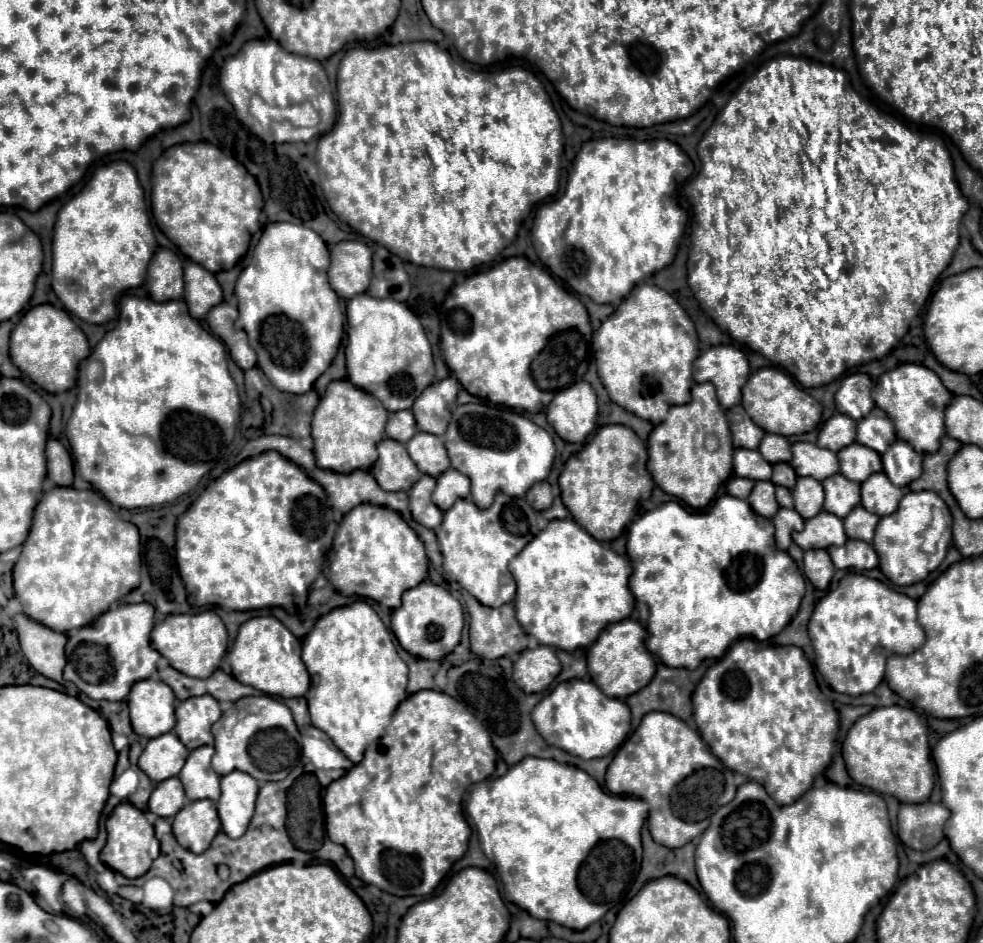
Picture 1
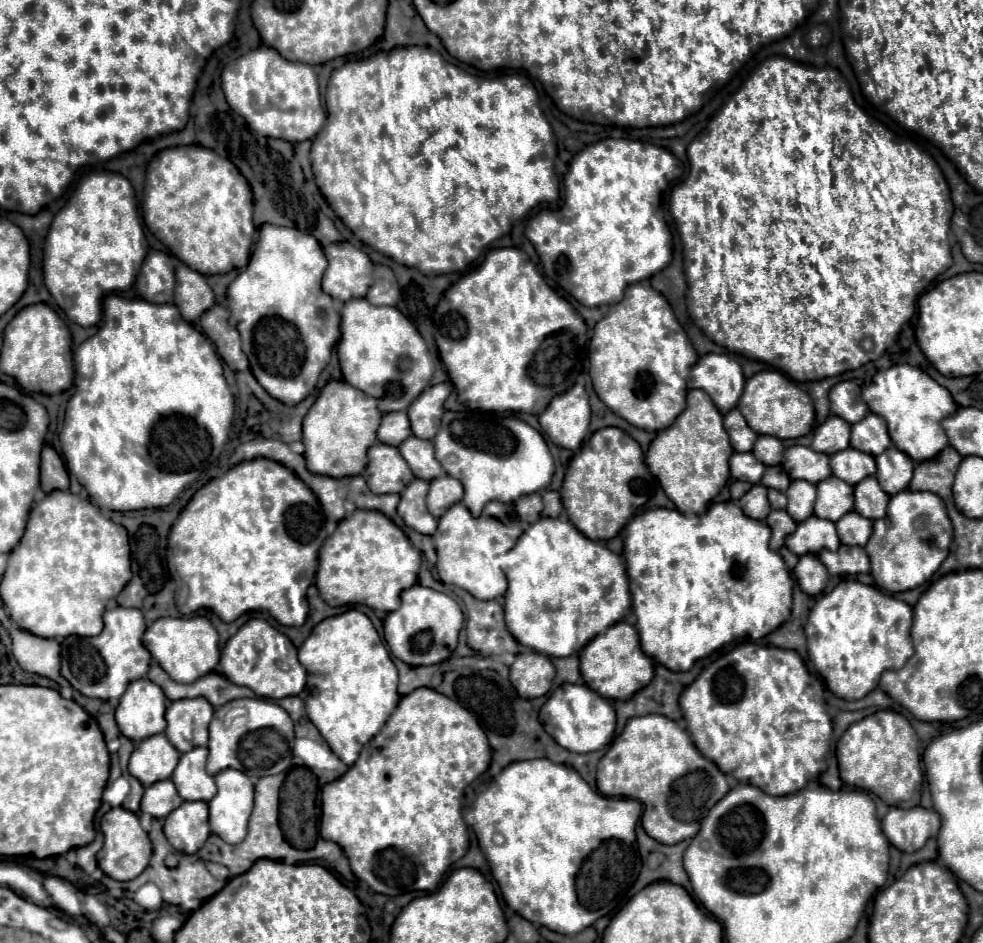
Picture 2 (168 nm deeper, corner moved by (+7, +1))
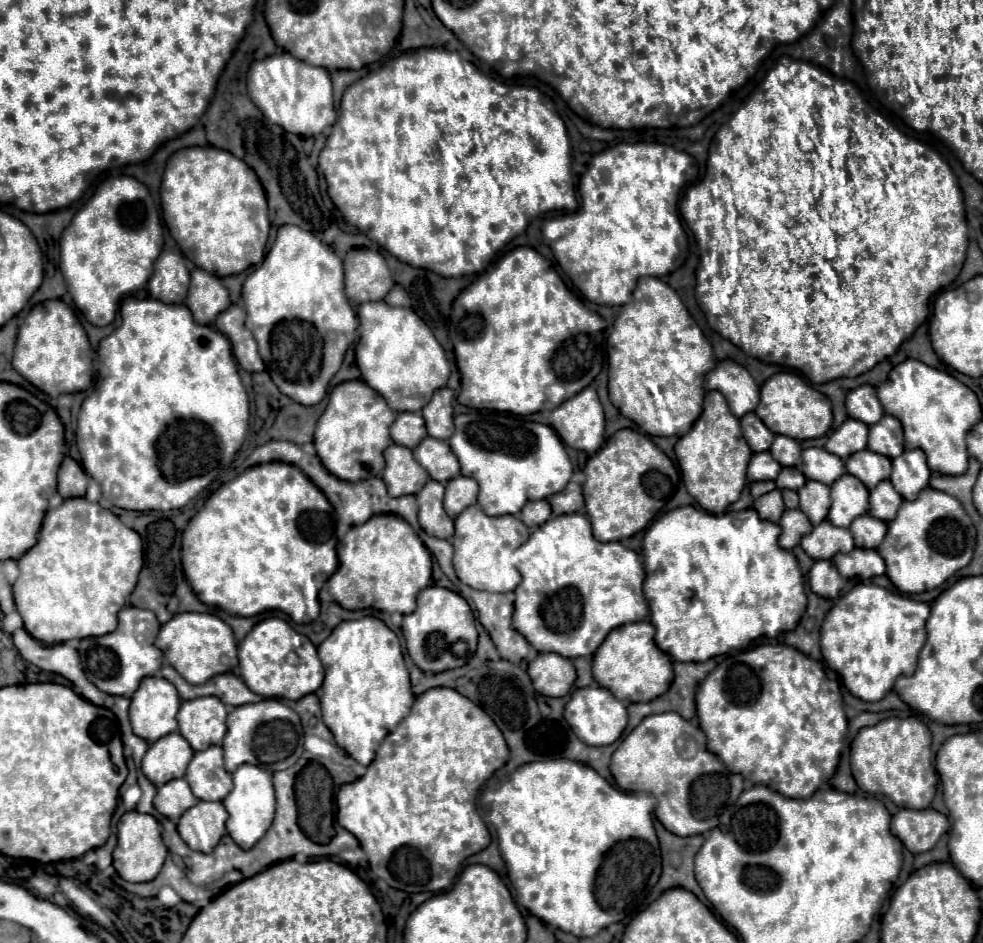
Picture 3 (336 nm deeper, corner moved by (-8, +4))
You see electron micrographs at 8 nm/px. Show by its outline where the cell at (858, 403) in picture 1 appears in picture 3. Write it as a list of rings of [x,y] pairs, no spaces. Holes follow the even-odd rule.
[[[859,386],[855,390],[851,390],[847,394],[847,414],[849,418],[853,420],[861,420],[865,424],[875,424],[883,418],[883,408],[881,408],[881,402],[877,400],[877,394],[875,394],[875,388],[873,386]]]

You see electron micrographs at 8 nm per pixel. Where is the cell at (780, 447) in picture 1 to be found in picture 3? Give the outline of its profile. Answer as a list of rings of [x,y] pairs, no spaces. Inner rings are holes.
[[[775,436],[775,442],[769,452],[771,456],[775,456],[775,460],[779,460],[781,466],[799,466],[801,444],[789,436]]]

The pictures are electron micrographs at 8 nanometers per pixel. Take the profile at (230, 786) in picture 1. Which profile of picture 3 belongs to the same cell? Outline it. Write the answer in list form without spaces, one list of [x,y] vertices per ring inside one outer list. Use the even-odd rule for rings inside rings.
[[[241,764],[233,772],[233,790],[223,800],[229,820],[227,820],[227,834],[233,838],[235,844],[239,844],[243,850],[253,848],[269,830],[273,818],[275,818],[275,790],[271,772],[265,768],[259,768],[255,764]]]

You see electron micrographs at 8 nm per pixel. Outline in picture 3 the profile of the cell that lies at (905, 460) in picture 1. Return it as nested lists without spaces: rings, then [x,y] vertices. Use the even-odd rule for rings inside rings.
[[[905,450],[893,460],[893,474],[889,480],[905,500],[915,500],[915,496],[929,486],[929,478],[931,470],[923,450]]]

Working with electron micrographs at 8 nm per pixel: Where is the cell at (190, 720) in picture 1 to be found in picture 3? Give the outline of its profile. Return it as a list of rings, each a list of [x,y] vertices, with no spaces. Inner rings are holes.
[[[203,696],[187,700],[177,712],[179,732],[193,750],[203,750],[221,744],[227,726],[227,708],[217,696]]]

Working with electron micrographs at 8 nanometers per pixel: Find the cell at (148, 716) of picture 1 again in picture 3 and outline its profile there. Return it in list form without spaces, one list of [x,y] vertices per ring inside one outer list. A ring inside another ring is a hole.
[[[149,676],[139,684],[135,696],[131,696],[129,718],[133,732],[147,742],[155,742],[175,732],[179,706],[181,698],[175,692],[175,686],[163,678]]]

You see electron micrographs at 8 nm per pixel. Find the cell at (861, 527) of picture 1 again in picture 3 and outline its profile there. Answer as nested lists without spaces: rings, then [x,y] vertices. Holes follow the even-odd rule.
[[[863,514],[853,520],[851,534],[855,538],[857,548],[879,548],[883,542],[883,536],[887,534],[887,524],[881,520],[875,520],[869,514]]]

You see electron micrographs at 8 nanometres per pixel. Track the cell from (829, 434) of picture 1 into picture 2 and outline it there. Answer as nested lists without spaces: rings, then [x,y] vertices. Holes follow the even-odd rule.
[[[830,415],[816,431],[812,439],[812,449],[834,455],[836,451],[842,451],[850,445],[850,425],[844,423],[844,419]]]

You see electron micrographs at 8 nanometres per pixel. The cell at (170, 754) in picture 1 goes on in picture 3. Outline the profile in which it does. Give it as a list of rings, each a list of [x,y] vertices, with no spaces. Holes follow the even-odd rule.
[[[171,732],[147,750],[141,762],[141,770],[155,786],[163,786],[169,780],[185,776],[185,768],[191,762],[191,756],[193,748],[187,744],[187,740],[183,740],[179,732]]]

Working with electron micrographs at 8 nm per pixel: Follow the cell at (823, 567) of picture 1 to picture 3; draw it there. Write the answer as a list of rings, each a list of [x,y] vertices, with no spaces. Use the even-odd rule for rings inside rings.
[[[817,560],[809,572],[809,586],[817,596],[835,600],[845,586],[845,578],[837,572],[831,560]]]

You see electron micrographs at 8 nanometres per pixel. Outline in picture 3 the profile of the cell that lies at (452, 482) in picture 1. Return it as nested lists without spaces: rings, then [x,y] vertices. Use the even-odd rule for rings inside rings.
[[[457,476],[457,478],[449,480],[445,486],[445,502],[443,502],[447,516],[457,518],[459,512],[463,512],[463,508],[475,504],[477,492],[479,492],[479,486],[473,478]]]

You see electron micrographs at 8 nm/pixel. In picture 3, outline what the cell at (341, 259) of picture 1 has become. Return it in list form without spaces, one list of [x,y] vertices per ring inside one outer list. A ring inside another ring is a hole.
[[[353,248],[345,260],[345,294],[351,302],[363,304],[367,300],[383,300],[395,286],[385,258],[371,248]]]

